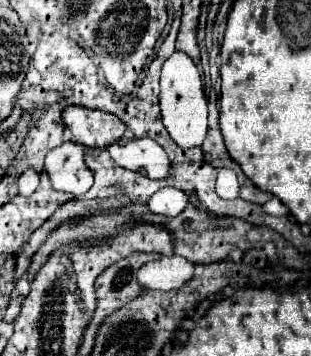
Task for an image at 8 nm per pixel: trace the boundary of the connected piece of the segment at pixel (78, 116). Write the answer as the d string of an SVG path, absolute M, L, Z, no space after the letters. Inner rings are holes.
M81 105L67 107L63 121L71 133L71 141L85 147L109 147L119 141L127 129L119 117Z

